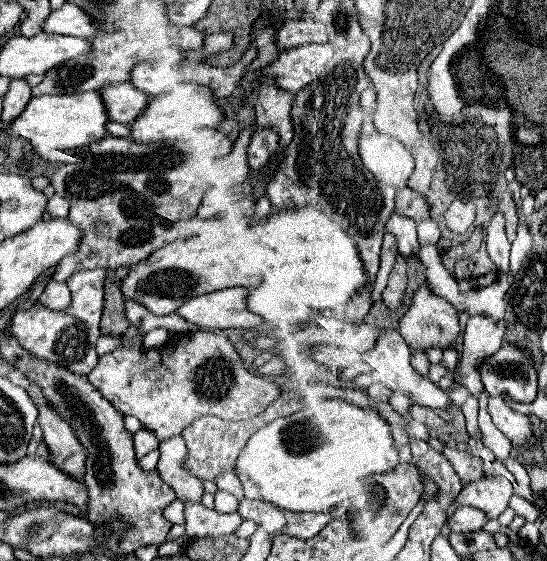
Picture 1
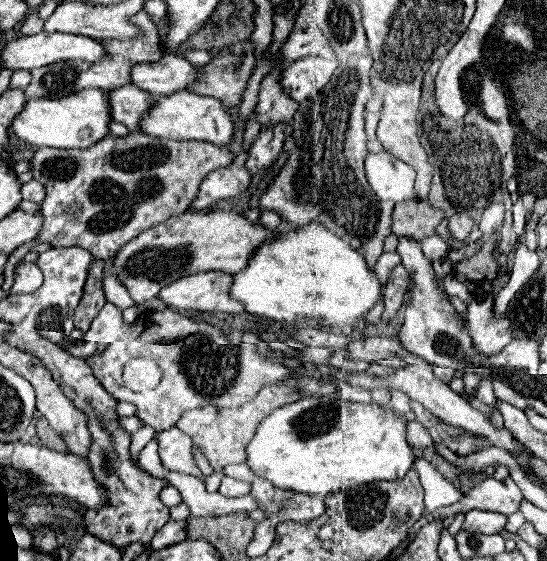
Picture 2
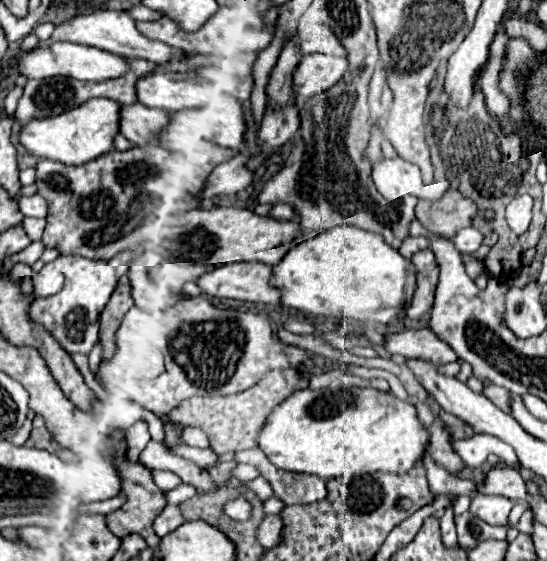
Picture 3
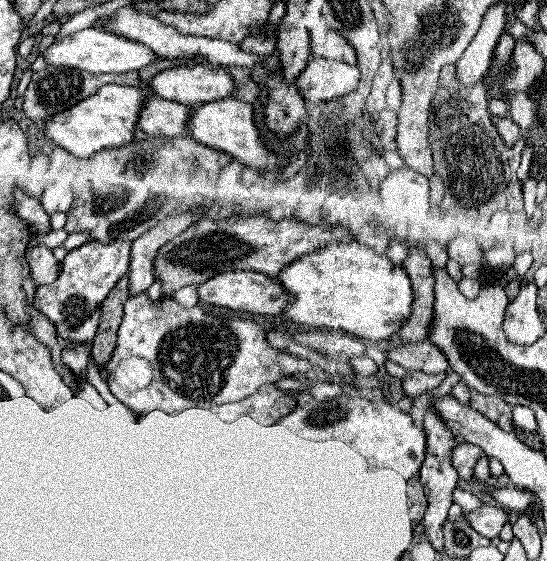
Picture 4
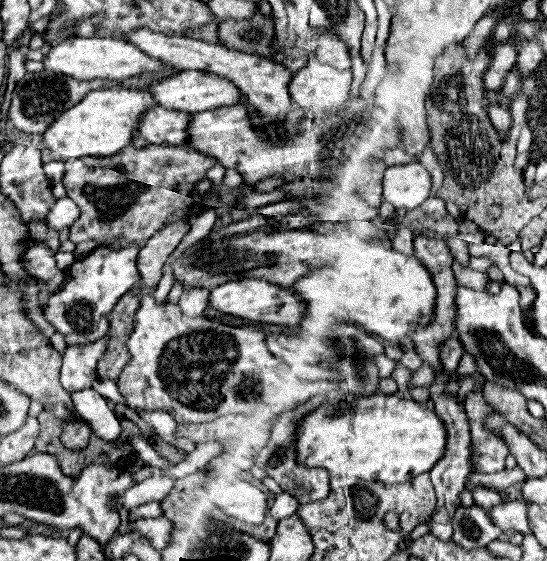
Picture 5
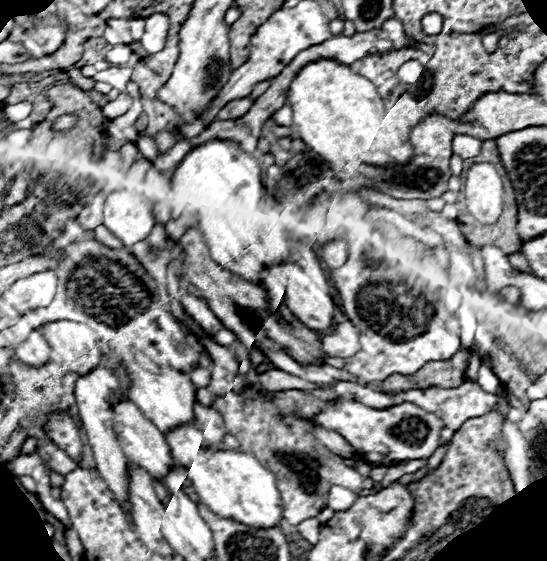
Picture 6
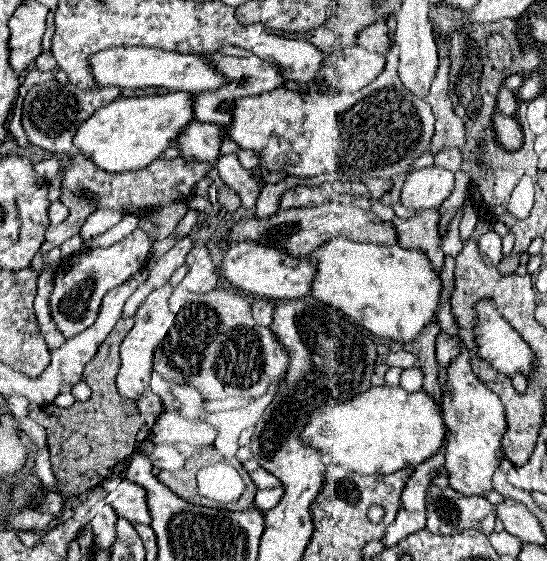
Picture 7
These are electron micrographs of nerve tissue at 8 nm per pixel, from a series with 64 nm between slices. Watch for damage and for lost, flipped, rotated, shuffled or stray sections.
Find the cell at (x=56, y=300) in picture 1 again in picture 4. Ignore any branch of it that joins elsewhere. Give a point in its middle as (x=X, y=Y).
(x=46, y=270)

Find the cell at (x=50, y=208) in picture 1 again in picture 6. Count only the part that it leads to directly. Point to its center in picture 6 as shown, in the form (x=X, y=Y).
(x=341, y=498)

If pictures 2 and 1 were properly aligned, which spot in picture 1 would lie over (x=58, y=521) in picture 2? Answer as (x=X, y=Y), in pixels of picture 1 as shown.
(x=58, y=533)

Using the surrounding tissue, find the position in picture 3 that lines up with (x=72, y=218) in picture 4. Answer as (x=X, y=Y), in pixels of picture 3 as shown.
(x=51, y=228)

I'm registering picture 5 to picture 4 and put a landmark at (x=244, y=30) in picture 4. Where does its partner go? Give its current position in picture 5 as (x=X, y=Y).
(x=231, y=36)

